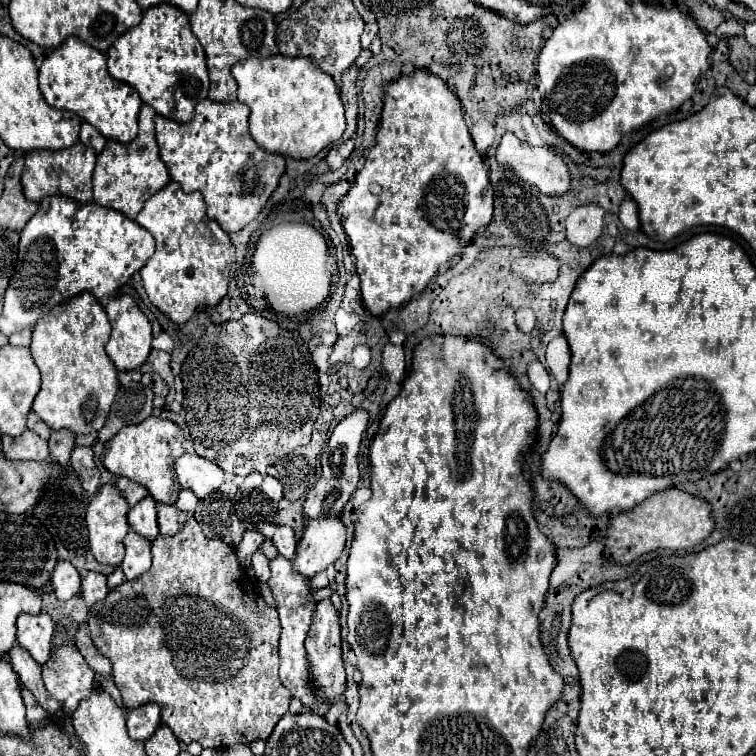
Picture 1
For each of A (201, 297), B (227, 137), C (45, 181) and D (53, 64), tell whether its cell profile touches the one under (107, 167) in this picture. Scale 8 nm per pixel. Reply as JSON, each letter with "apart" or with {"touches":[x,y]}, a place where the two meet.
{"A":{"touches":[149,198]},"B":{"touches":[158,149]},"C":{"touches":[92,177]},"D":{"touches":[137,132]}}

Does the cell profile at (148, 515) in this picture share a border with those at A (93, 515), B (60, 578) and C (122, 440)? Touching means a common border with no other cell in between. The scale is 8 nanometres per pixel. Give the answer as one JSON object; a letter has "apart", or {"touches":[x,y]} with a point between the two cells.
{"A":{"touches":[127,519]},"B":"apart","C":{"touches":[153,498]}}

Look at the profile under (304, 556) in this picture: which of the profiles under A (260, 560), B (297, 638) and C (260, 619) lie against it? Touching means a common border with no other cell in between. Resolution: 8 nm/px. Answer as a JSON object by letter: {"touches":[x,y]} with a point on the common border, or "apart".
{"A":"apart","B":{"touches":[297,571]},"C":"apart"}

